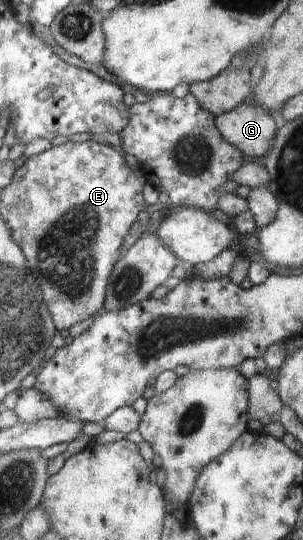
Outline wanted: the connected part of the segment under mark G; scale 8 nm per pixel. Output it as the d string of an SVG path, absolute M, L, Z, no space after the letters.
M250 101L240 103L231 111L215 115L215 123L216 128L225 140L232 146L239 148L247 160L259 161L258 158L264 159L267 152L274 146L272 142L274 142L275 134L277 133L274 119L272 119L270 112L258 104Z

